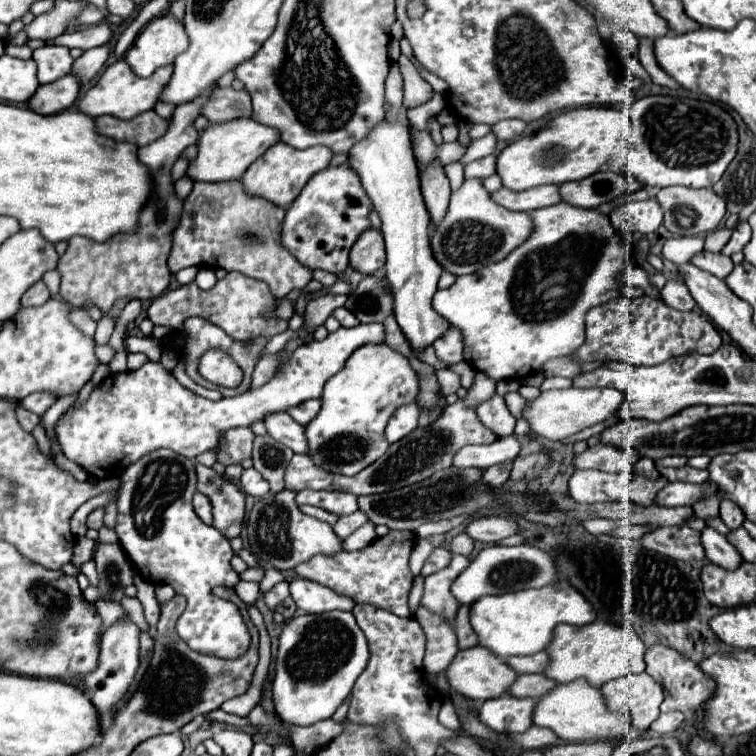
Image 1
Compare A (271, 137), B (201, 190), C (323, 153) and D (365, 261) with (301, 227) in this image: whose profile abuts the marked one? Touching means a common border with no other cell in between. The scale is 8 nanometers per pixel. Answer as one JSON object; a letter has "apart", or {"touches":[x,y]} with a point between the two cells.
{"A":"apart","B":{"touches":[289,249]},"C":{"touches":[306,183]},"D":{"touches":[355,242]}}

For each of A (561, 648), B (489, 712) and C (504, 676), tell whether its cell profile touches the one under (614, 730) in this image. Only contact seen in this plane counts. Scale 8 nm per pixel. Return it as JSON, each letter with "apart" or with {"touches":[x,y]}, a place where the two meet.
{"A":{"touches":[583,679]},"B":{"touches":[532,713]},"C":"apart"}

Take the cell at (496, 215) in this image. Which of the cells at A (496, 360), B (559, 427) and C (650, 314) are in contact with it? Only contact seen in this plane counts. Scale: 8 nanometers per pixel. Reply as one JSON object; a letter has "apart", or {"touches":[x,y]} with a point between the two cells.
{"A":{"touches":[509,254]},"B":"apart","C":"apart"}

